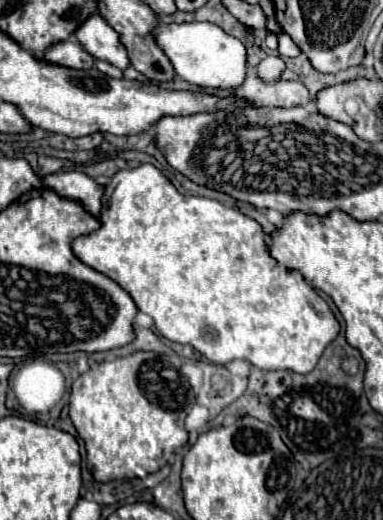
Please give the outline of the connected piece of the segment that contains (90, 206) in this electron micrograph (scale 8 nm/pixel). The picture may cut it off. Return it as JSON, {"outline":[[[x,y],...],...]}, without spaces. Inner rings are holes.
{"outline":[[[78,170],[56,172],[56,174],[50,174],[50,176],[44,178],[44,186],[56,190],[64,198],[72,198],[72,200],[82,202],[84,208],[92,216],[100,216],[104,186],[98,184],[88,174],[78,172]]]}

